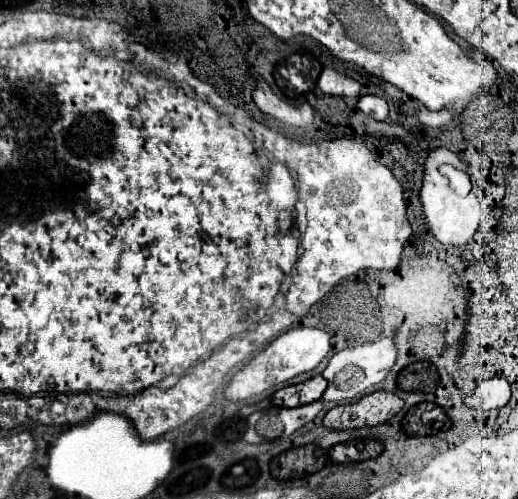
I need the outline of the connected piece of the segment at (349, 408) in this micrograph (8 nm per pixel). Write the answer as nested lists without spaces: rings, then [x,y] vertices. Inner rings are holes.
[[[372,392],[368,396],[362,396],[360,400],[344,406],[332,408],[324,424],[332,430],[350,430],[350,428],[362,428],[362,426],[378,426],[386,420],[390,420],[398,410],[402,410],[404,400],[398,398],[392,392]]]

